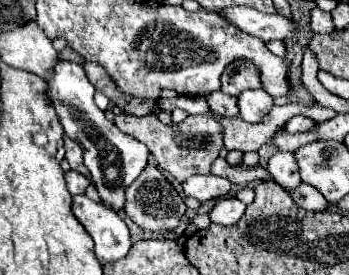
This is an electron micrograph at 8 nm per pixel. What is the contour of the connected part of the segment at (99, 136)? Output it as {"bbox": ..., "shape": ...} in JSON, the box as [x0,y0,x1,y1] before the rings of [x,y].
{"bbox":[45,59,149,211],"shape":[[[59,59],[57,67],[53,67],[53,75],[45,79],[45,85],[47,99],[51,101],[51,107],[55,109],[65,135],[83,147],[85,167],[93,177],[101,201],[107,207],[119,211],[125,205],[125,189],[141,175],[141,171],[149,163],[149,149],[141,141],[125,135],[111,121],[107,121],[105,113],[93,101],[95,87],[89,83],[81,65]]]}

